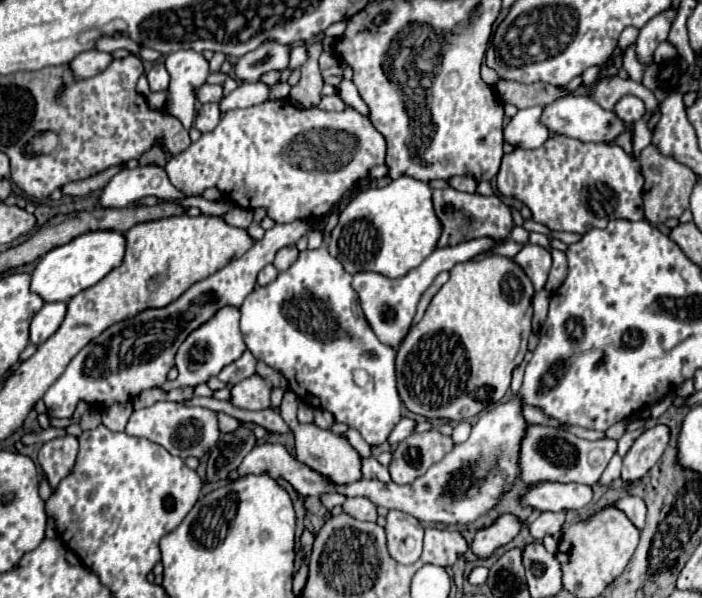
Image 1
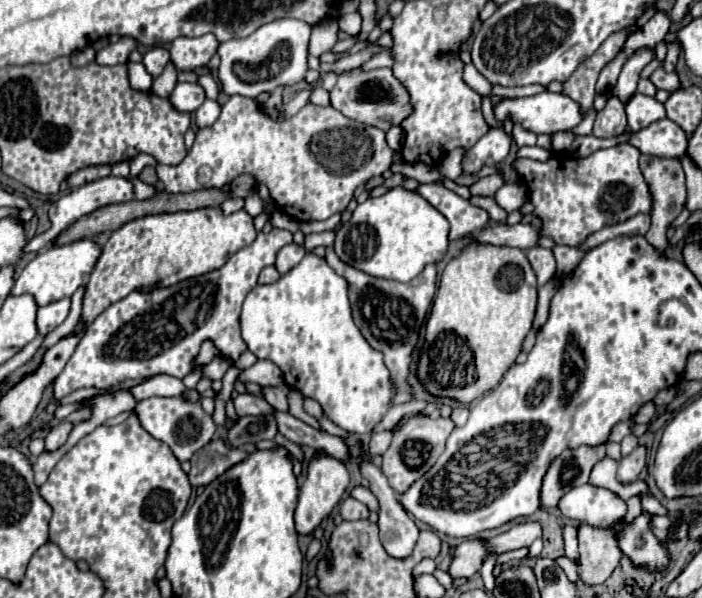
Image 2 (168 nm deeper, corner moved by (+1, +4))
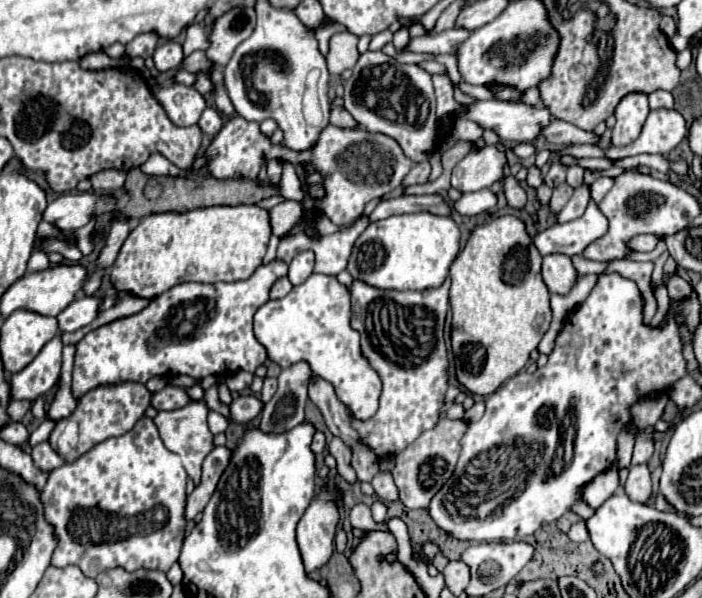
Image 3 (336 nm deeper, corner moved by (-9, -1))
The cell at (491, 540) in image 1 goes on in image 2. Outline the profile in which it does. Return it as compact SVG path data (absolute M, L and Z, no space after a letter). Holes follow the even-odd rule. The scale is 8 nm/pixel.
M478 537L464 539L454 551L454 559L452 559L452 565L450 565L448 573L452 577L470 577L476 571L480 571L482 563L486 561L484 541L486 539L478 539Z

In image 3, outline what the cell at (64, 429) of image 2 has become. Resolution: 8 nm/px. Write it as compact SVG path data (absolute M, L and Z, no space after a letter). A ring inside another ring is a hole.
M120 382L118 386L98 386L90 392L86 392L82 398L78 398L74 412L68 418L62 418L56 422L48 442L64 458L64 462L74 462L84 452L88 452L94 444L104 442L112 436L122 436L122 434L130 432L134 428L134 424L146 414L150 400L152 400L152 394L140 382ZM70 422L76 424L76 436L72 436L72 440L64 438L66 426Z

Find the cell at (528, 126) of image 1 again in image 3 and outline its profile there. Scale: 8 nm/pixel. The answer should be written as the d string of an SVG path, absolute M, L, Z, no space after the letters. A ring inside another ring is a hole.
M486 146L478 152L466 154L452 170L452 188L460 192L476 192L490 188L502 178L506 156L496 146Z

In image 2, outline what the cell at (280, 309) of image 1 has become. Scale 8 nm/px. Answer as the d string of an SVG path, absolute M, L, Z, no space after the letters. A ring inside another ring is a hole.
M306 253L304 259L284 273L272 285L256 285L242 305L242 337L258 359L268 359L280 367L284 383L298 389L304 397L316 399L326 417L350 433L372 433L392 407L392 379L384 365L384 355L372 349L352 319L348 301L348 283L340 277L324 257Z

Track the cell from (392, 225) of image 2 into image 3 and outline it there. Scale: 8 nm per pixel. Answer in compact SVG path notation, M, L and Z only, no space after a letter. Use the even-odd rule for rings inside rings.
M430 212L390 216L360 234L348 260L348 272L354 280L382 290L428 290L442 286L458 250L460 228L450 216Z

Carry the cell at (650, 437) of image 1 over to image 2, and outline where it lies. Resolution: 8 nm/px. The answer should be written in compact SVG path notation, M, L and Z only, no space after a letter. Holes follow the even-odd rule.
M638 445L630 455L620 459L620 463L618 463L618 481L620 483L636 481L644 467L646 467L646 445Z

